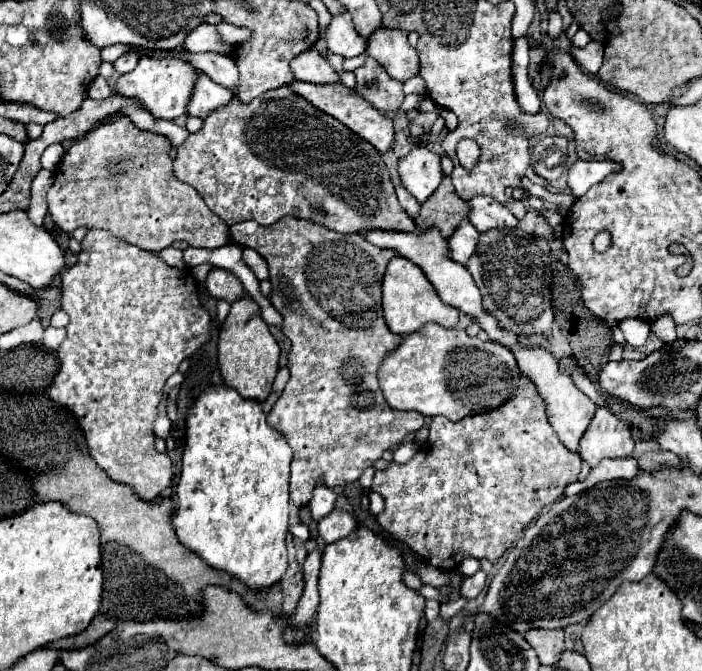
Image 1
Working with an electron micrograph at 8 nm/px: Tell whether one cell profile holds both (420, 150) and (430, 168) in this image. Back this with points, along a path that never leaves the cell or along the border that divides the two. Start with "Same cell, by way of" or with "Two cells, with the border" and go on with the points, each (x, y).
Same cell, by way of (430, 162)

